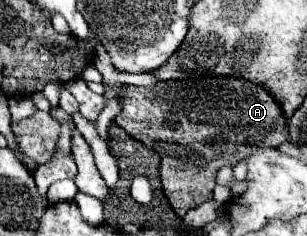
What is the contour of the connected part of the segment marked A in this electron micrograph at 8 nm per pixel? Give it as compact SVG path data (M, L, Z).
M204 77L184 81L158 81L154 87L126 85L122 99L122 113L116 123L134 139L160 155L160 179L166 199L178 217L184 217L190 209L212 199L216 185L216 173L224 165L236 165L238 161L256 153L262 147L280 147L288 141L286 115L280 103L254 81L242 77Z

